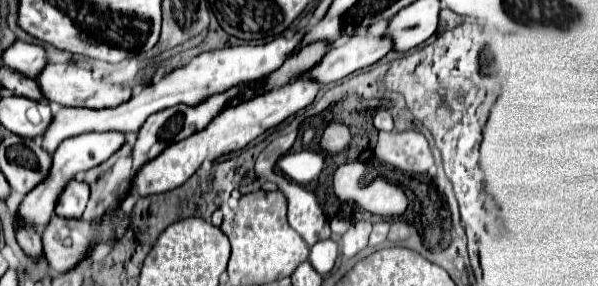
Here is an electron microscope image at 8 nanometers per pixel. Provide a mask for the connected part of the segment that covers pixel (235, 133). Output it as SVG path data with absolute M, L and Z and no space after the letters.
M298 78L298 80L292 80L286 86L274 88L274 90L270 90L270 92L266 92L266 94L254 98L254 100L246 100L244 104L226 108L226 112L222 112L222 116L218 116L218 120L212 120L202 132L196 132L194 136L190 136L186 140L170 144L154 160L148 160L138 170L134 180L130 182L130 196L128 198L134 198L134 196L142 198L142 196L168 192L176 186L182 186L200 168L200 164L204 160L216 160L216 158L230 154L234 150L242 150L254 138L264 134L268 128L274 128L276 124L280 124L288 116L306 108L314 100L318 88L320 86L314 84L312 80Z

